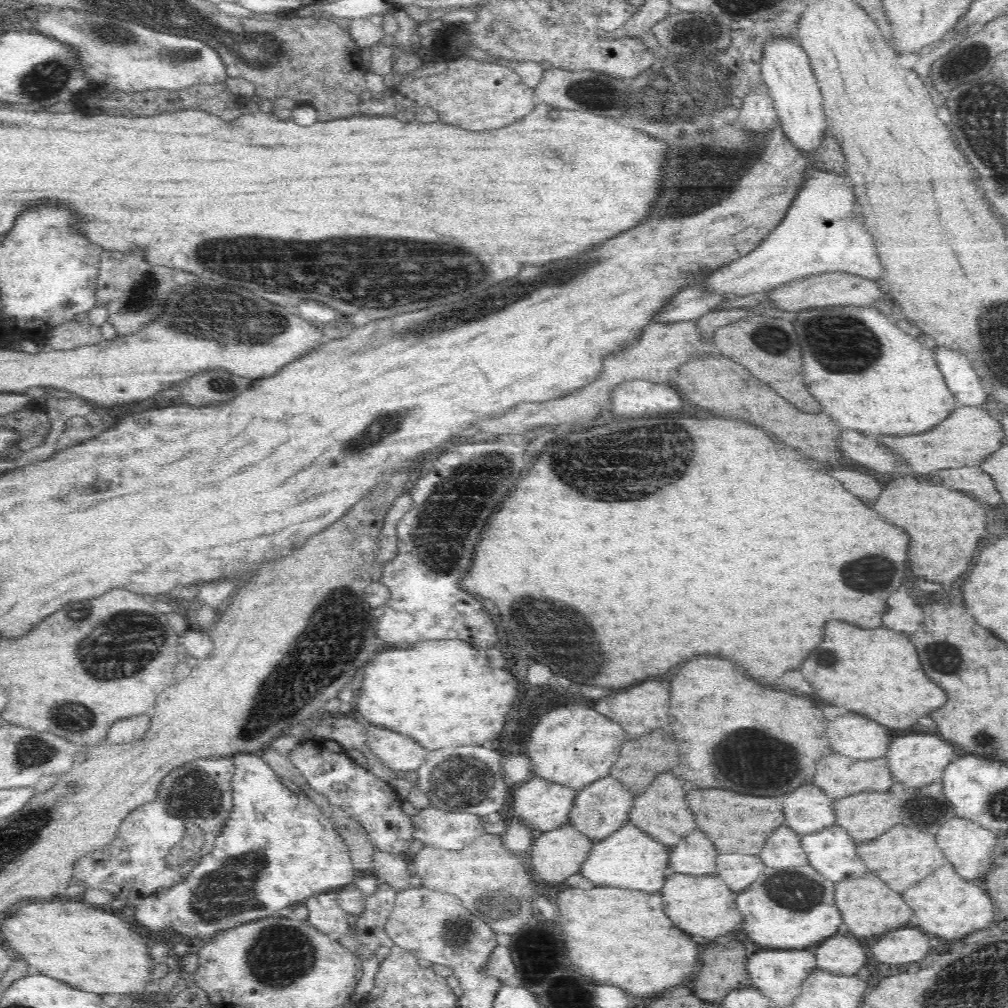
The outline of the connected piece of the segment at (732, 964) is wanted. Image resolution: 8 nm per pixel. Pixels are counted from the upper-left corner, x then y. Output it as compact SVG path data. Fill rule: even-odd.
M712 944L702 952L702 970L694 978L694 996L720 1004L730 990L748 988L750 976L746 972L746 948L736 944L734 948Z

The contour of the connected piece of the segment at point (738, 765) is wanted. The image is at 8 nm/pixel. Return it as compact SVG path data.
M734 732L734 736L726 736L726 740L718 744L714 760L718 760L718 788L724 790L774 798L778 794L788 794L804 784L804 776L796 772L798 754L794 748L774 740L772 736L762 736L762 732Z

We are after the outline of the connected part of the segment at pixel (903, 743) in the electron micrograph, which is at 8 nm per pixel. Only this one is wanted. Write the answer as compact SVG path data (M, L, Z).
M908 734L908 736L896 738L890 744L886 758L888 758L887 763L890 764L888 767L892 768L894 780L898 780L905 786L920 788L942 776L944 768L956 758L956 750L934 734Z

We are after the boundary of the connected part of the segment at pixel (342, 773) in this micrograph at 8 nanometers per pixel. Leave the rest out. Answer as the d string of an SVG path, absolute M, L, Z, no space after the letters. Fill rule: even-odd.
M328 737L322 738L320 742L298 744L289 753L288 758L300 771L306 784L323 794L334 806L340 807L366 829L376 850L397 855L402 852L409 853L410 843L415 840L411 816L402 811L403 802L387 781L382 782L369 770L363 770L348 757L342 746ZM374 778L376 778L376 790L374 790ZM334 784L341 784L342 788L334 788Z

